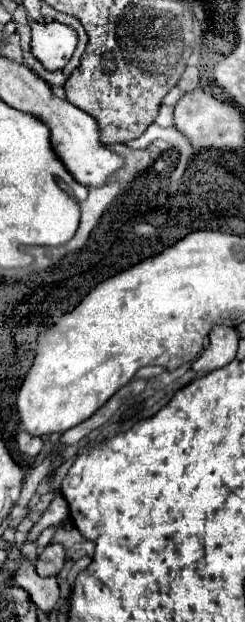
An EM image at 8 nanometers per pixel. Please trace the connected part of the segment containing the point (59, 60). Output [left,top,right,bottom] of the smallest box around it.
[32,22,76,70]

